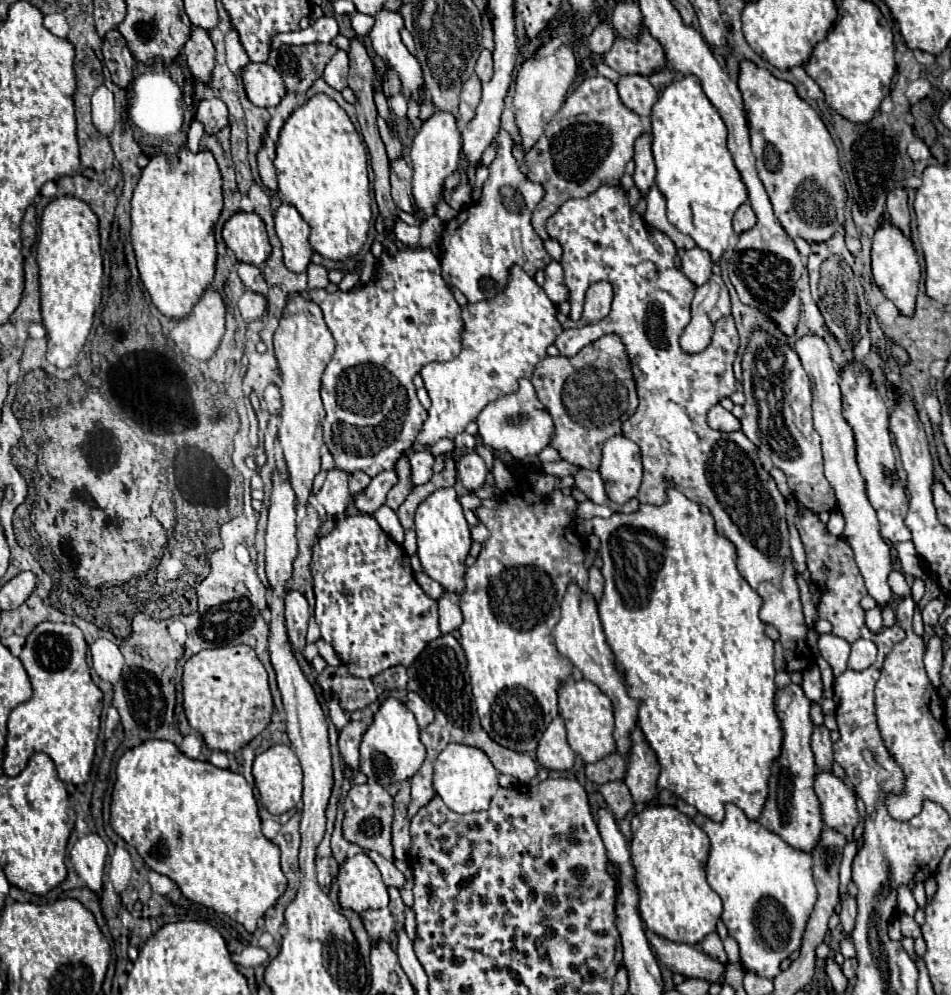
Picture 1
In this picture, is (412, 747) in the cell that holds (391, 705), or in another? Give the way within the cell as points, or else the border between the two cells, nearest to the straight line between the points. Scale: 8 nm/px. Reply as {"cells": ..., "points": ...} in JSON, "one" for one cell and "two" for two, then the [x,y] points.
{"cells":"one","points":[[403,742]]}

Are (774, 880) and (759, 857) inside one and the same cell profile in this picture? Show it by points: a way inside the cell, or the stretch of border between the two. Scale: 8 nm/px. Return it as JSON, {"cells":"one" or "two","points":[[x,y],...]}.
{"cells":"one","points":[[769,869]]}

